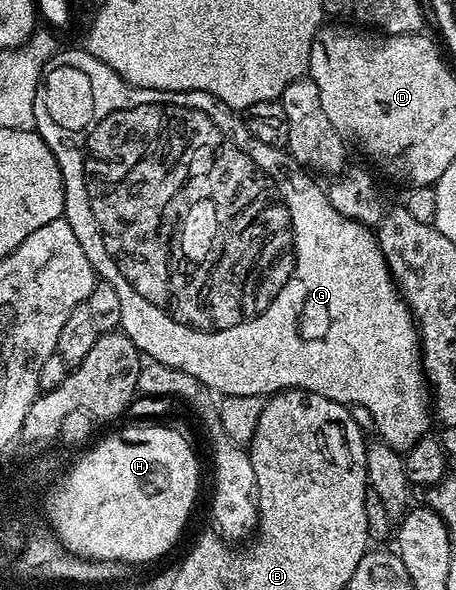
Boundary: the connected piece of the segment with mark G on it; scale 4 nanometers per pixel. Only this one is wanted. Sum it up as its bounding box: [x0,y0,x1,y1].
[34,50,432,452]

